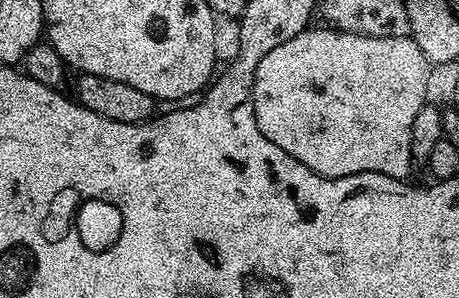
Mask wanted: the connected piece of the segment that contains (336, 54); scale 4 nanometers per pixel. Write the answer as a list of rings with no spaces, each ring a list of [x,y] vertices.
[[[329,25],[316,26],[309,26],[302,33],[298,33],[298,37],[290,37],[290,41],[282,41],[282,45],[278,45],[278,49],[270,49],[270,53],[266,53],[266,57],[262,57],[262,61],[258,61],[254,77],[254,97],[252,98],[252,115],[256,118],[258,129],[267,139],[274,141],[274,145],[278,145],[278,149],[286,149],[286,153],[290,153],[290,157],[302,161],[302,165],[306,165],[306,169],[327,179],[350,177],[354,173],[369,171],[389,175],[395,179],[407,180],[409,178],[408,170],[414,166],[412,126],[414,117],[418,117],[418,109],[426,106],[424,94],[428,91],[430,62],[411,37],[364,36],[358,33],[337,31]]]

